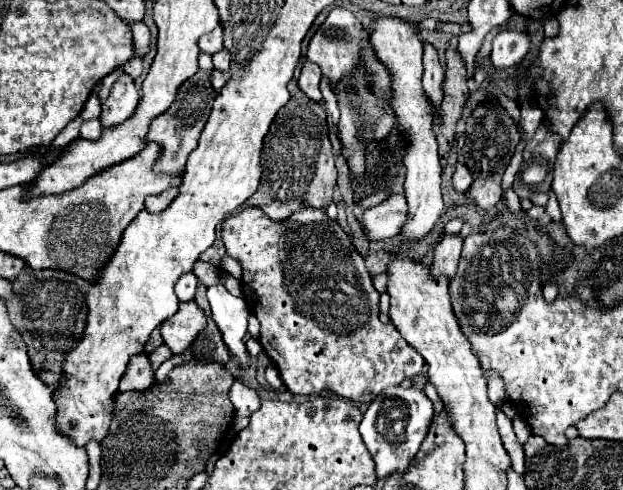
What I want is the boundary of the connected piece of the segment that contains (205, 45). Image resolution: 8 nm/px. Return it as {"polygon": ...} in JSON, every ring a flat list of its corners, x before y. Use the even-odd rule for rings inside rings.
{"polygon":[[217,26,213,32,205,34,199,40,199,50,205,52,205,54,215,54,215,52,223,50,223,30,221,30,221,26]]}

